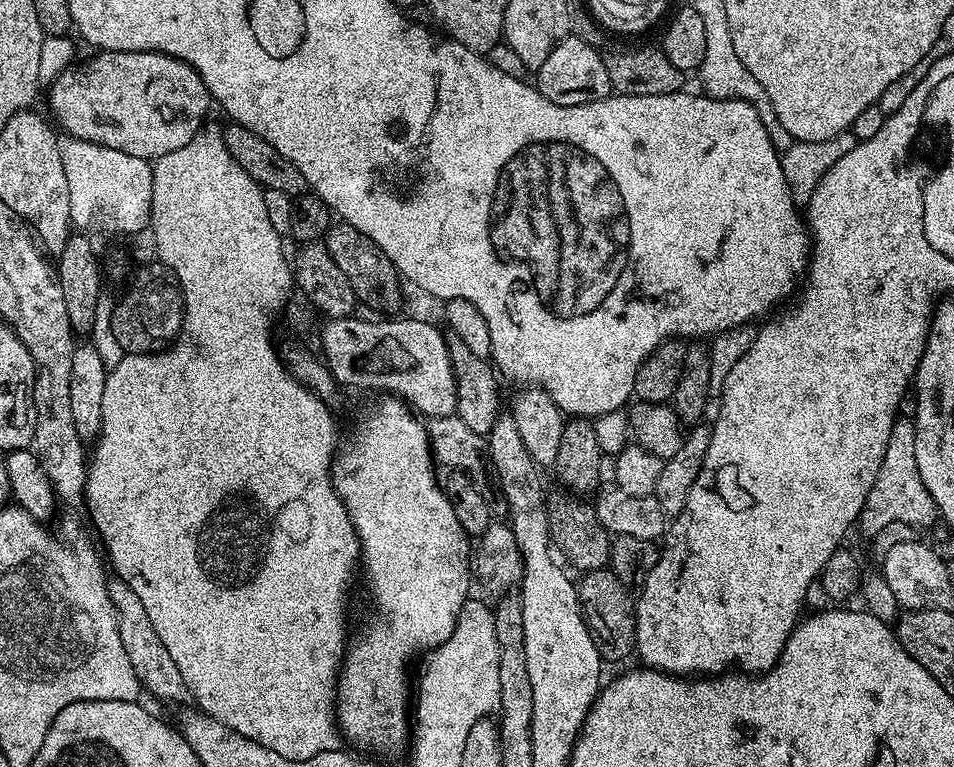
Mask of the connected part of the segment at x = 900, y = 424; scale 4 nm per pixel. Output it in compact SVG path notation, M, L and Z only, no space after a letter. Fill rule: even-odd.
M906 418L897 419L895 426L891 428L890 439L886 444L886 453L879 467L878 477L875 478L874 486L868 495L865 508L860 512L858 521L858 530L860 528L867 538L873 538L880 530L884 530L885 526L895 522L904 522L912 527L922 528L937 521L936 504L918 473L915 433L915 425Z

